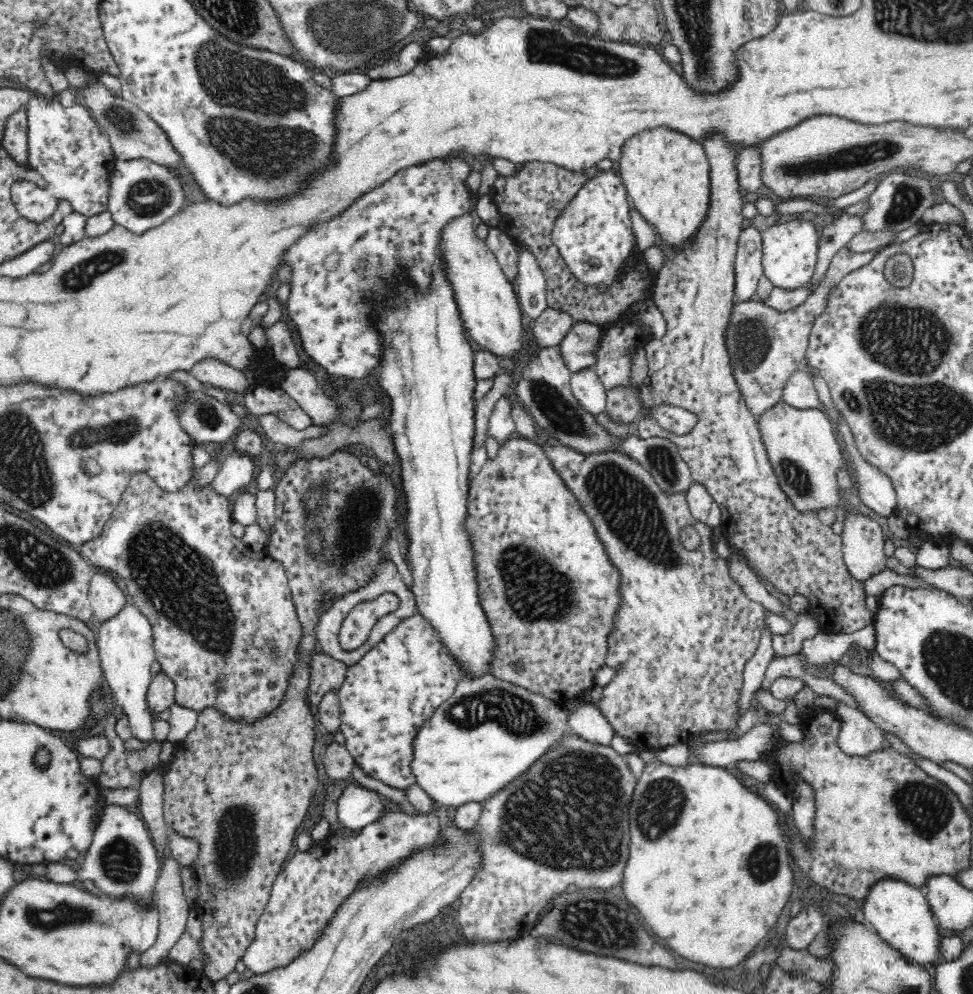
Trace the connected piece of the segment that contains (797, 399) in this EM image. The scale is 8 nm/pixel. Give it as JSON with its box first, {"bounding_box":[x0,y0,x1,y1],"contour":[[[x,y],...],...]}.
{"bounding_box":[783,370,828,413],"contour":[[[800,370],[793,372],[788,379],[783,392],[783,400],[800,410],[818,409],[824,413],[828,412],[828,408],[818,396],[811,377]]]}

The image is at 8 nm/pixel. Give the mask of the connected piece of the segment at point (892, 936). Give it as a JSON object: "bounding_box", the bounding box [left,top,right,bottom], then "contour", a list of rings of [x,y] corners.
{"bounding_box":[863,880,945,966],"contour":[[[886,880],[872,888],[863,906],[865,920],[874,926],[886,944],[899,950],[906,960],[919,966],[940,964],[940,944],[945,931],[939,926],[924,890],[902,881]]]}

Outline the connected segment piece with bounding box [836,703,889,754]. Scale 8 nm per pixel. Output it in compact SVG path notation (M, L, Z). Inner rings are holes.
M842 703L836 717L842 721L840 745L848 754L866 754L876 747L889 745L881 734L882 730L867 715Z

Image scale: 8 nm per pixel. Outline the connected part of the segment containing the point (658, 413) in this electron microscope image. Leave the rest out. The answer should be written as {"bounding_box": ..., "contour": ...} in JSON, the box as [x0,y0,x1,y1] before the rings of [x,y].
{"bounding_box":[634,393,697,436],"contour":[[[641,393],[638,398],[641,399],[640,412],[634,418],[634,422],[638,424],[642,421],[651,422],[658,425],[658,428],[678,436],[688,434],[697,425],[697,416],[681,406],[664,402],[645,402],[645,399],[641,398]]]}

